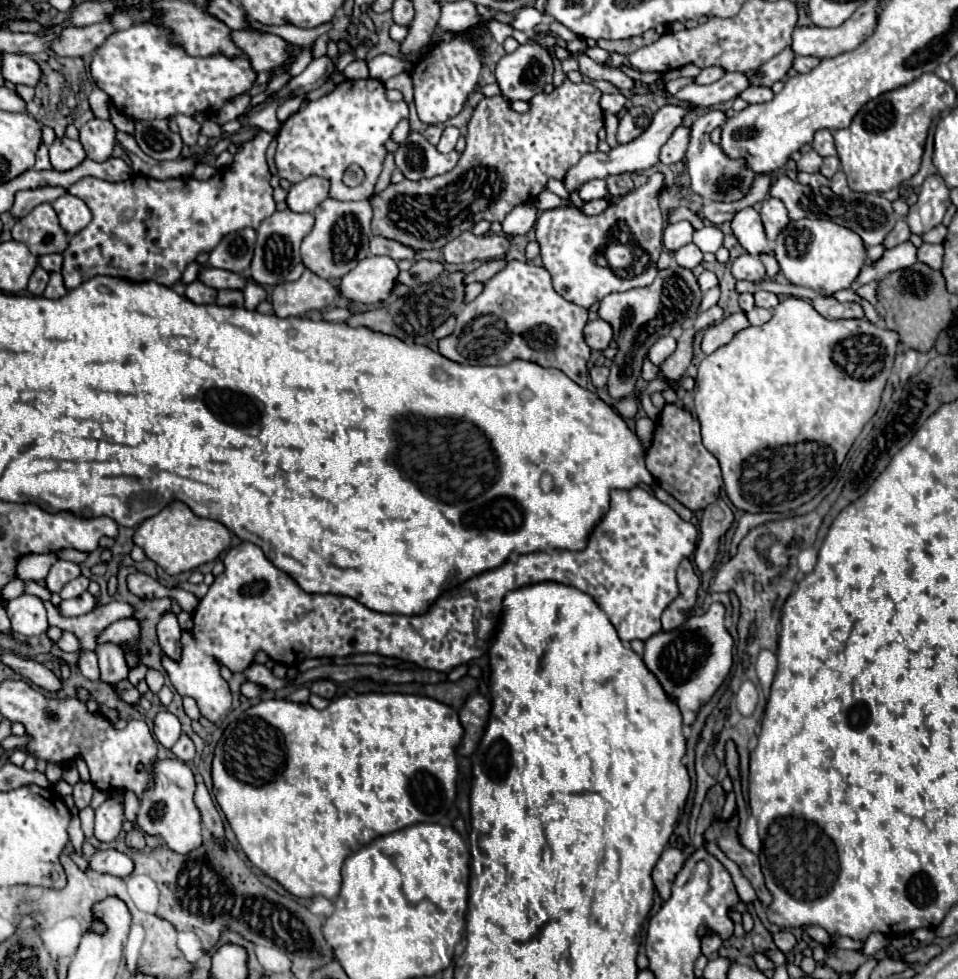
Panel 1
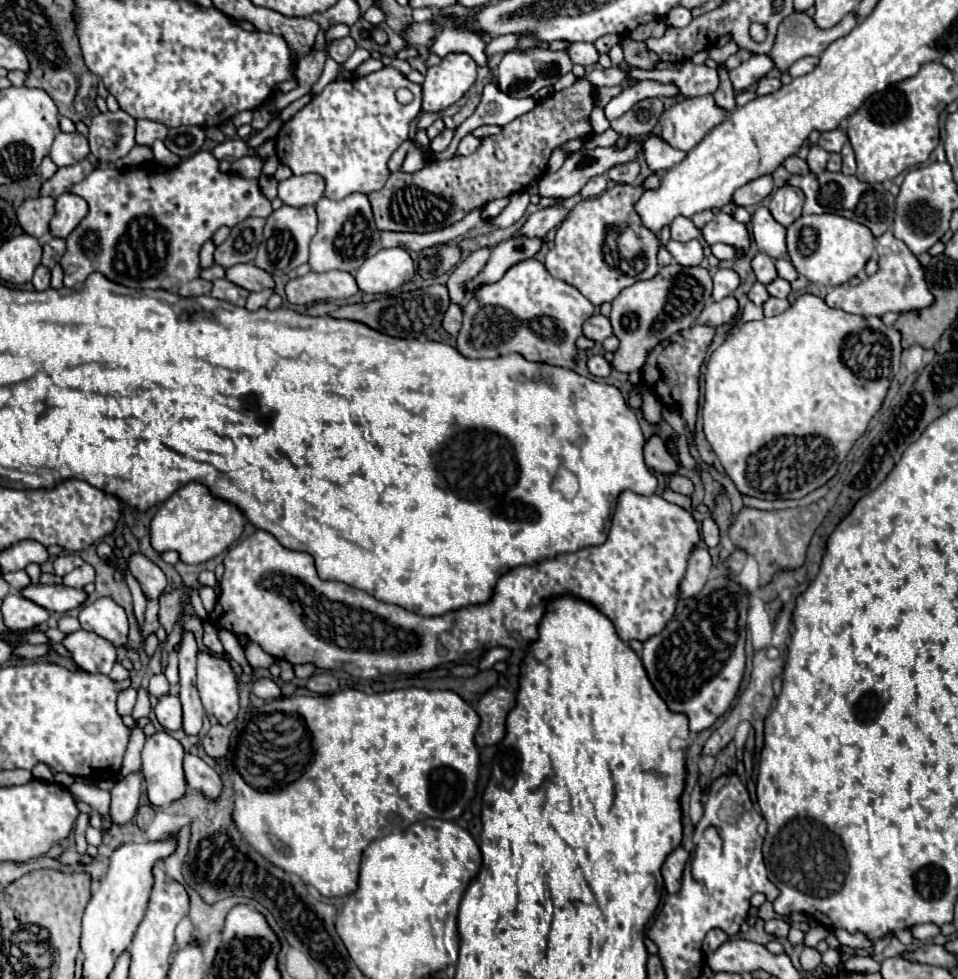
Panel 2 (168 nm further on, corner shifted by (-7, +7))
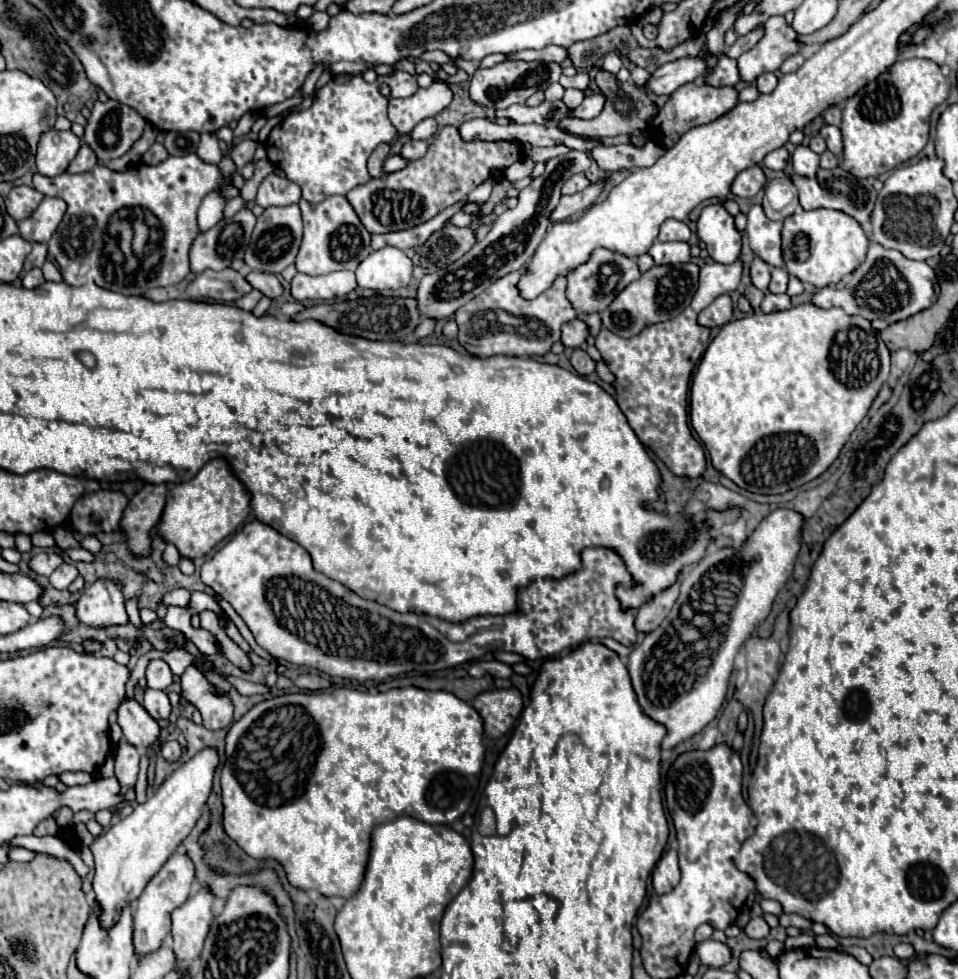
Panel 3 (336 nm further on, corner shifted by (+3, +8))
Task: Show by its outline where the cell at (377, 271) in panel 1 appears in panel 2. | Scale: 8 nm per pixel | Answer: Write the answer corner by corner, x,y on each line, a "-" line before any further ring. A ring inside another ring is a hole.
401,247
381,249
369,257
357,271
355,279
363,293
387,293
405,283
415,275
415,263
409,253

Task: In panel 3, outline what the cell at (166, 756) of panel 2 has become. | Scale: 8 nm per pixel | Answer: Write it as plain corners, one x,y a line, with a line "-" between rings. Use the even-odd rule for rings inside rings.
123,700
117,710
123,736
133,746
153,746
159,742
159,724
135,700

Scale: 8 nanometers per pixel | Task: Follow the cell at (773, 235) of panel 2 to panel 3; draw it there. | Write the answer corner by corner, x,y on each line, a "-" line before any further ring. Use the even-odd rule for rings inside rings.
751,206
747,214
747,238
751,250
771,266
783,266
781,258
781,222
773,222
763,214
761,206

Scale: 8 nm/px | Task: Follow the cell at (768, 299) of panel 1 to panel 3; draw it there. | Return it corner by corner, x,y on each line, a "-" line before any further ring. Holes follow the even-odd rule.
771,268
771,284
769,284
769,292
771,294
781,294
787,290
787,272
783,268

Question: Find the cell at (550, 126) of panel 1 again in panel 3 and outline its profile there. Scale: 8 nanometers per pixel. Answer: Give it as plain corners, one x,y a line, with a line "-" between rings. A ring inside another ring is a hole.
445,126
431,142
423,158
409,162
405,170
385,174
363,186
357,186
351,190
351,194
347,194
347,200
371,234
407,230
431,220
443,208
463,200
471,190
491,176
491,170
505,172
513,162
521,160
523,146
519,140
463,142
455,126

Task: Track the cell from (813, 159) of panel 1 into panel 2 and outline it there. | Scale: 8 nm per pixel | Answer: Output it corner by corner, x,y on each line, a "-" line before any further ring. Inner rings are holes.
811,145
809,155
807,155
807,165
809,165
809,169
811,169
815,175
819,175
819,173
825,171
827,161
829,161
829,153
827,153
825,149
821,149
819,145

